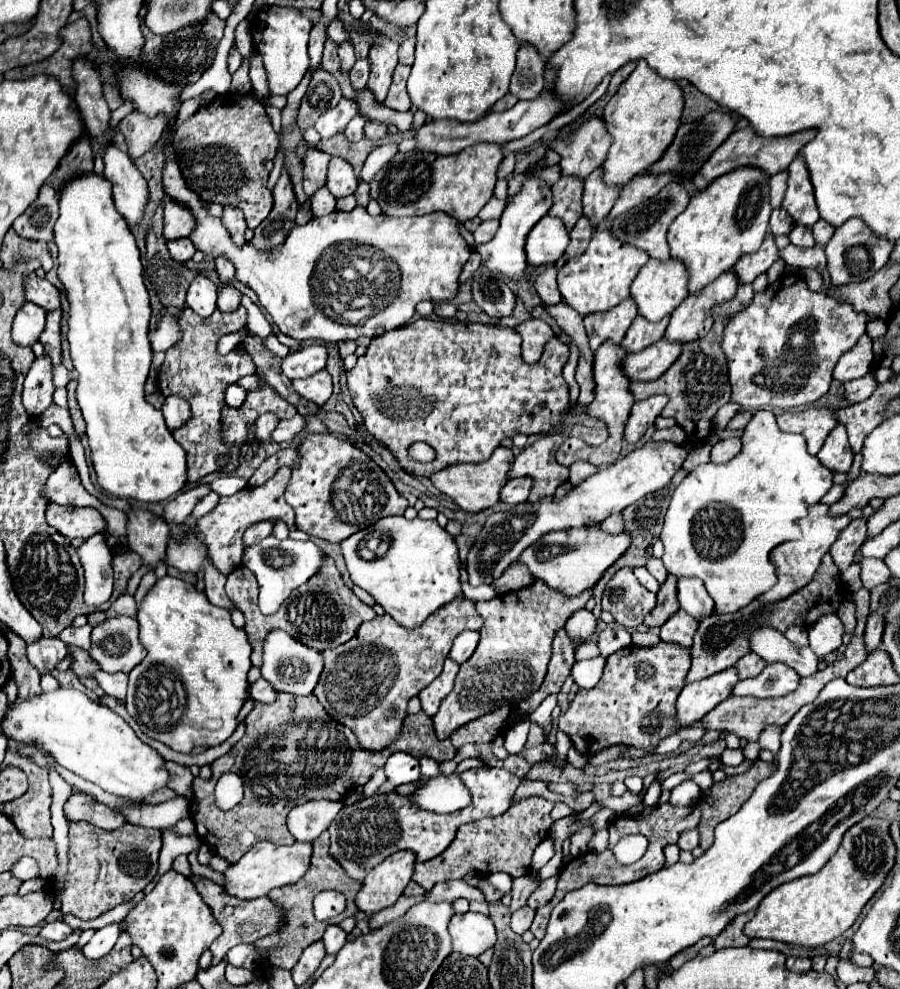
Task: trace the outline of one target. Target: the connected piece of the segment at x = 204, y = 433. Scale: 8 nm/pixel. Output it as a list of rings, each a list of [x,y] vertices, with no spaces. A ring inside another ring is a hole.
[[[238,307],[234,313],[220,313],[216,309],[208,319],[202,319],[200,315],[194,315],[194,311],[184,309],[178,321],[182,327],[182,341],[166,351],[166,359],[158,375],[158,389],[164,396],[180,395],[192,407],[192,419],[182,429],[174,431],[174,439],[188,455],[188,481],[200,481],[202,477],[216,471],[232,473],[240,465],[240,449],[224,445],[220,413],[226,405],[226,387],[246,375],[254,375],[256,367],[246,349],[236,347],[228,355],[218,355],[216,343],[222,335],[242,331],[246,327],[246,317],[248,311],[244,307]]]

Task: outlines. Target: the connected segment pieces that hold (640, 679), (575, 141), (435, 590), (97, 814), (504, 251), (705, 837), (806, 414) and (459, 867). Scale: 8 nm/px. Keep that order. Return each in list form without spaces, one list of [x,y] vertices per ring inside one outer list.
[[[658,643],[652,649],[642,647],[626,647],[626,651],[618,651],[616,655],[610,655],[606,659],[604,675],[600,683],[586,691],[580,689],[570,703],[570,709],[560,715],[558,727],[572,739],[576,751],[588,757],[600,753],[604,747],[612,745],[626,745],[626,747],[640,747],[640,749],[654,749],[664,737],[676,733],[676,697],[680,693],[680,687],[684,687],[684,677],[690,669],[690,649],[670,645],[670,643]]]
[[[594,117],[576,127],[568,137],[556,137],[549,146],[560,155],[562,175],[586,179],[602,165],[610,143],[604,121]]]
[[[384,517],[372,527],[390,535],[392,541],[386,555],[374,561],[360,559],[358,543],[362,541],[362,531],[358,531],[340,543],[342,557],[352,583],[368,591],[398,625],[406,629],[420,627],[428,615],[462,593],[458,547],[446,529],[442,529],[436,521],[422,521],[418,517],[412,521],[404,517]]]
[[[80,791],[72,793],[70,799],[66,801],[64,815],[68,821],[86,821],[104,831],[114,831],[126,823],[120,813],[98,803],[92,795],[80,793]]]
[[[526,177],[520,191],[514,197],[508,199],[508,205],[506,205],[506,209],[504,209],[504,213],[500,217],[500,227],[498,227],[494,239],[476,249],[480,253],[480,257],[482,257],[482,263],[492,273],[508,275],[510,279],[522,277],[524,269],[526,269],[526,251],[524,251],[526,235],[548,213],[550,207],[552,207],[550,185],[546,181],[542,181],[542,179],[538,179],[538,177]]]
[[[756,761],[746,773],[728,777],[724,783],[712,785],[712,795],[700,803],[700,847],[708,849],[714,843],[714,829],[718,823],[732,817],[752,795],[756,785],[772,775],[772,763]]]
[[[806,409],[806,411],[786,411],[776,417],[780,431],[802,433],[808,443],[810,455],[816,455],[824,445],[828,433],[836,427],[832,409]]]
[[[528,797],[522,801],[510,803],[510,807],[494,819],[480,819],[468,825],[462,825],[456,833],[456,839],[450,843],[450,847],[444,853],[440,853],[438,857],[426,863],[414,865],[412,879],[420,887],[430,891],[436,883],[442,883],[448,879],[462,879],[470,871],[476,871],[482,877],[496,871],[504,871],[510,877],[526,875],[530,871],[530,859],[536,845],[546,839],[552,827],[552,817],[550,817],[552,807],[554,803],[542,797]]]

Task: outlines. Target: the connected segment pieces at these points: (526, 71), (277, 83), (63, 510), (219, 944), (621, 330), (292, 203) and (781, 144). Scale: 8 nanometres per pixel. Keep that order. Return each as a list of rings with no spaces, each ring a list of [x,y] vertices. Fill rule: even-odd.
[[[522,45],[518,51],[516,71],[510,81],[510,93],[518,99],[534,99],[544,87],[542,69],[544,65],[538,51],[534,51],[530,45]]]
[[[262,7],[262,11],[252,21],[252,41],[262,55],[264,69],[268,75],[268,85],[272,95],[288,95],[298,87],[304,73],[310,67],[308,57],[308,33],[312,21],[306,19],[298,9],[286,7]]]
[[[50,503],[46,507],[46,521],[66,539],[88,539],[96,533],[106,533],[106,521],[92,507],[74,507],[72,511],[72,507],[68,509],[64,505]]]
[[[190,875],[190,881],[194,883],[194,887],[196,887],[198,893],[202,895],[202,899],[210,905],[212,915],[216,917],[216,921],[218,921],[220,927],[222,927],[220,937],[210,945],[212,965],[220,963],[220,961],[226,957],[226,953],[228,953],[234,945],[254,943],[256,939],[270,935],[272,931],[276,931],[276,929],[282,925],[282,915],[284,915],[284,911],[280,911],[280,907],[276,907],[268,897],[258,897],[258,899],[250,899],[250,901],[240,901],[240,899],[234,899],[234,897],[226,895],[226,891],[224,891],[220,885],[216,885],[214,881],[210,881],[210,879],[202,877],[202,875]]]
[[[630,297],[624,299],[618,307],[610,309],[610,311],[586,315],[584,327],[586,327],[588,339],[590,339],[590,349],[596,351],[596,347],[600,347],[604,341],[612,341],[614,345],[618,345],[624,339],[624,335],[636,315],[638,313],[636,313],[634,301]]]
[[[282,169],[280,179],[272,193],[274,193],[274,209],[270,211],[268,219],[264,219],[254,231],[252,243],[258,249],[272,249],[276,245],[282,245],[294,227],[298,201],[286,169]]]
[[[750,127],[746,129],[740,129],[740,131],[734,131],[716,151],[714,155],[710,155],[710,159],[702,165],[702,171],[698,171],[698,175],[694,175],[692,183],[696,187],[696,193],[698,191],[704,191],[714,179],[718,179],[720,175],[726,175],[738,167],[756,167],[760,171],[764,171],[766,175],[776,175],[780,171],[784,171],[790,161],[798,155],[798,151],[802,149],[802,145],[806,145],[812,137],[816,135],[816,131],[802,131],[802,133],[794,133],[794,135],[788,135],[788,137],[758,137],[754,135],[754,131],[750,131]]]

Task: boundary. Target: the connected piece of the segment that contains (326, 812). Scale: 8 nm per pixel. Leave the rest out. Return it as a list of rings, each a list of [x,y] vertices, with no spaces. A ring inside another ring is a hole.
[[[306,801],[288,813],[288,831],[296,841],[314,841],[336,819],[340,801]]]

